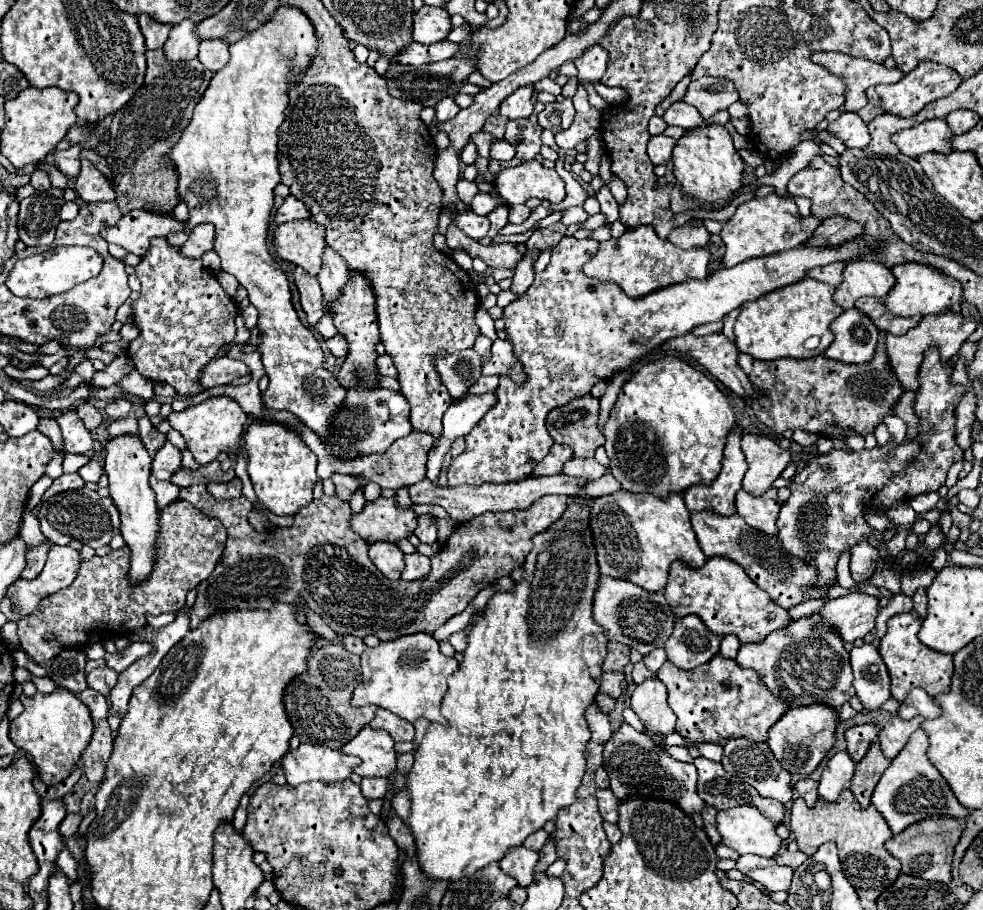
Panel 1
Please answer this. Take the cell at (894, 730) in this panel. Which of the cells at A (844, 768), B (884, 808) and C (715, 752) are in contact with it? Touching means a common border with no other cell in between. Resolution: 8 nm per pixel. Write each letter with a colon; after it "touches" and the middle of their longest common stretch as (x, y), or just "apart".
A: apart
B: touches (906, 743)
C: apart

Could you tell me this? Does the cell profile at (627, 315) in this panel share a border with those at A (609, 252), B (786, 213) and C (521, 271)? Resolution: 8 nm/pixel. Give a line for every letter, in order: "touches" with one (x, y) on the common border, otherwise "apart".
A: touches (660, 289)
B: touches (763, 256)
C: touches (531, 284)

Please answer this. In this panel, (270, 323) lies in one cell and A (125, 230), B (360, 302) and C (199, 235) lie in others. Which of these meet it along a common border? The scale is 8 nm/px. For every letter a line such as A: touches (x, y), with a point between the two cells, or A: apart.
A: touches (178, 231)
B: touches (339, 383)
C: touches (197, 225)

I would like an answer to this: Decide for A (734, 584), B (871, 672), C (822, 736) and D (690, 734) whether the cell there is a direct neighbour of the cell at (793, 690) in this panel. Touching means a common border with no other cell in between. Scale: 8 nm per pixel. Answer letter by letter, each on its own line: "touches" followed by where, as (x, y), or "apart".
A: touches (768, 635)
B: touches (852, 674)
C: touches (815, 703)
D: touches (762, 682)

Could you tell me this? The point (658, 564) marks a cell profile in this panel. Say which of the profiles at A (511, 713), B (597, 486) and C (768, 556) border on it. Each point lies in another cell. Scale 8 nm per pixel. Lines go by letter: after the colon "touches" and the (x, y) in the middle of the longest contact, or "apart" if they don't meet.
A: touches (593, 538)
B: touches (607, 494)
C: touches (696, 537)

